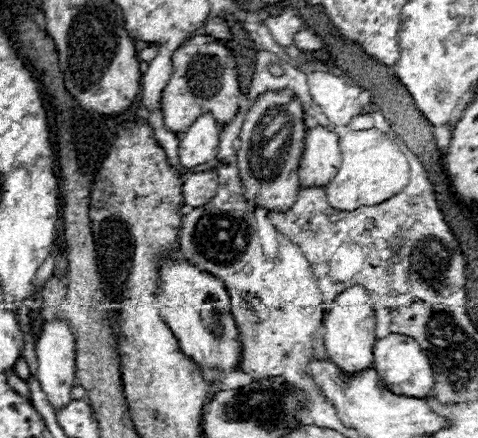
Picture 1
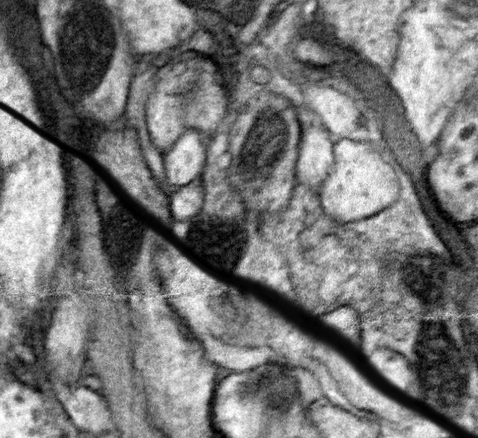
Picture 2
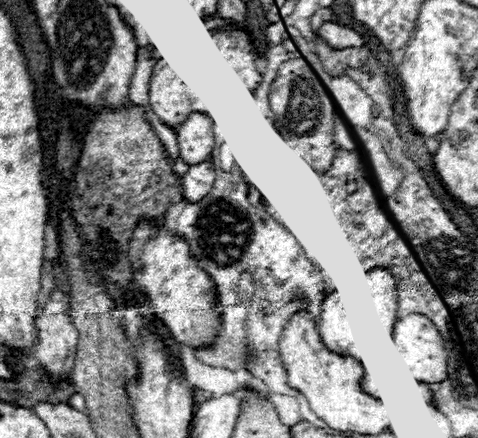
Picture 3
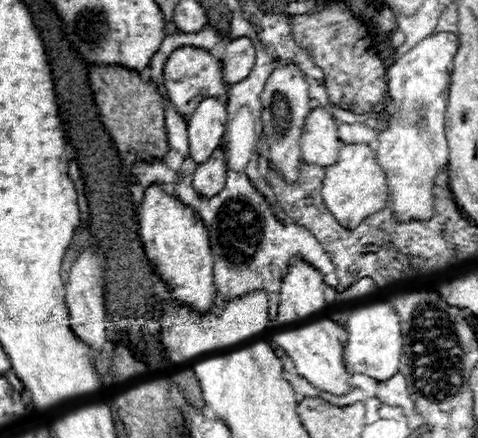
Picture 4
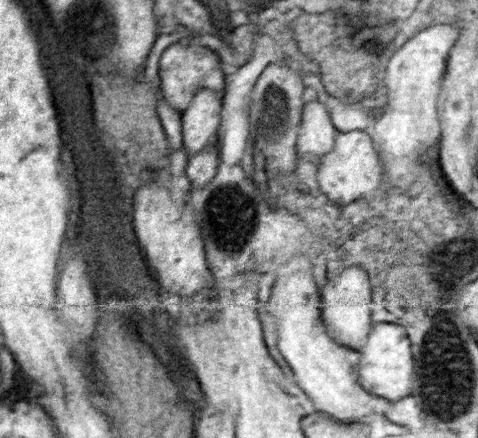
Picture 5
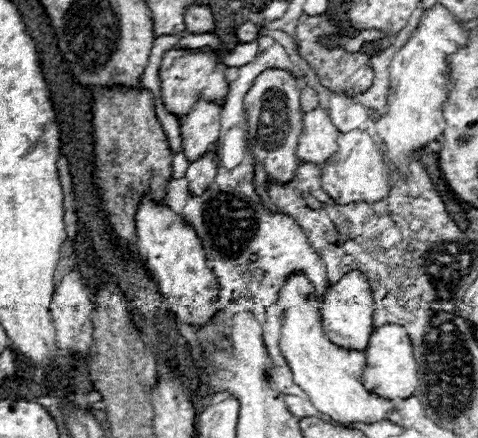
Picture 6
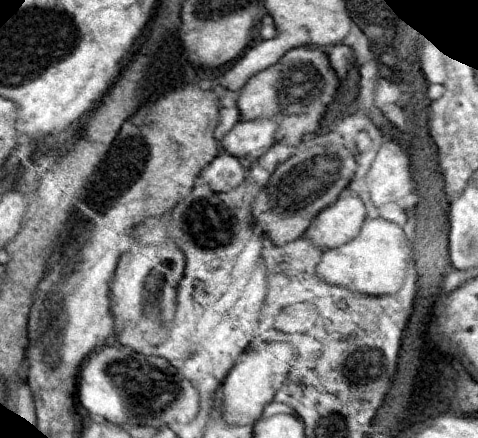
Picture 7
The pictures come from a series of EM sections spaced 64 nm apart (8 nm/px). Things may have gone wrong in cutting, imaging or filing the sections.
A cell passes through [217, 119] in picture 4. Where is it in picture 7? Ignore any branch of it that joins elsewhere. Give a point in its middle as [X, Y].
[251, 141]

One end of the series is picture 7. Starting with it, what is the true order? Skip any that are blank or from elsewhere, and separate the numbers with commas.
7, 1, 2, 3, 6, 5, 4

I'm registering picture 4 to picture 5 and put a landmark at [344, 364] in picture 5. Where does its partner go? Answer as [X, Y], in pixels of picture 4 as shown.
[336, 345]

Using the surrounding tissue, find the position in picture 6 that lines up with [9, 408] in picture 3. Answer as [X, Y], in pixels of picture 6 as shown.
[20, 401]

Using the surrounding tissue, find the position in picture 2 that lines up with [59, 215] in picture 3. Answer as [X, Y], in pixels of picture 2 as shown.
[80, 196]

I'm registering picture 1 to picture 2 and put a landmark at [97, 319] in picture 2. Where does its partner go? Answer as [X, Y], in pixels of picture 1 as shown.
[89, 330]

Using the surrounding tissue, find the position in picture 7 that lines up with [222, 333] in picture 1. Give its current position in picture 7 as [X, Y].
[156, 298]

